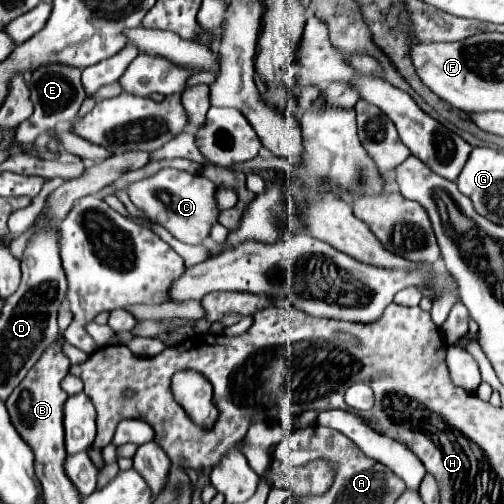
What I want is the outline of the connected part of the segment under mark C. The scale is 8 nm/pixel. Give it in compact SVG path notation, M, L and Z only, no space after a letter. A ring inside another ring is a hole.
M173 168L159 170L155 176L143 178L139 182L131 182L127 186L127 194L131 202L143 212L147 212L147 216L153 222L165 226L177 240L185 244L201 244L209 236L213 222L217 222L219 210L215 208L215 200L213 200L215 190L217 190L215 184L205 176L189 174Z

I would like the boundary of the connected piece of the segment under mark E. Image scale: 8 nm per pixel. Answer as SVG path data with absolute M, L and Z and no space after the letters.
M59 62L37 68L29 78L29 92L31 92L33 114L23 124L19 124L15 130L15 142L21 142L21 144L33 142L39 134L55 128L59 122L75 120L83 100L87 100L87 92L81 82L81 70L59 64Z

